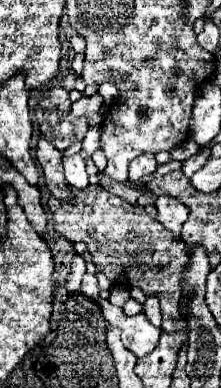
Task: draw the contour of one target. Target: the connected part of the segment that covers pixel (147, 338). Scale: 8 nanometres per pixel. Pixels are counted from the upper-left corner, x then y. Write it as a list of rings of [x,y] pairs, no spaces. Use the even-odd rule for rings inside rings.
[[[100,299],[98,305],[100,305],[106,321],[120,327],[122,343],[128,351],[132,351],[138,359],[144,359],[148,353],[152,353],[162,329],[152,327],[150,321],[144,317],[144,313],[130,317],[124,313],[122,307],[112,305],[108,299]]]

